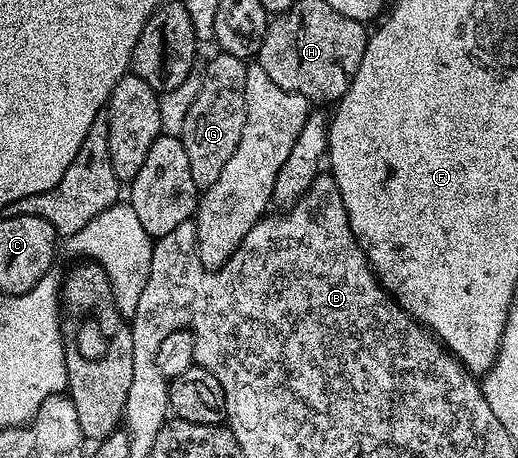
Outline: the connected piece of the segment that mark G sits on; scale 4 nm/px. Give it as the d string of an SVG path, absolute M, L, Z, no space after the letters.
M221 51L215 54L202 73L202 82L197 82L195 101L188 109L181 134L184 151L188 151L188 167L192 167L192 183L196 183L200 191L212 187L228 159L232 159L246 118L244 79L247 62Z

